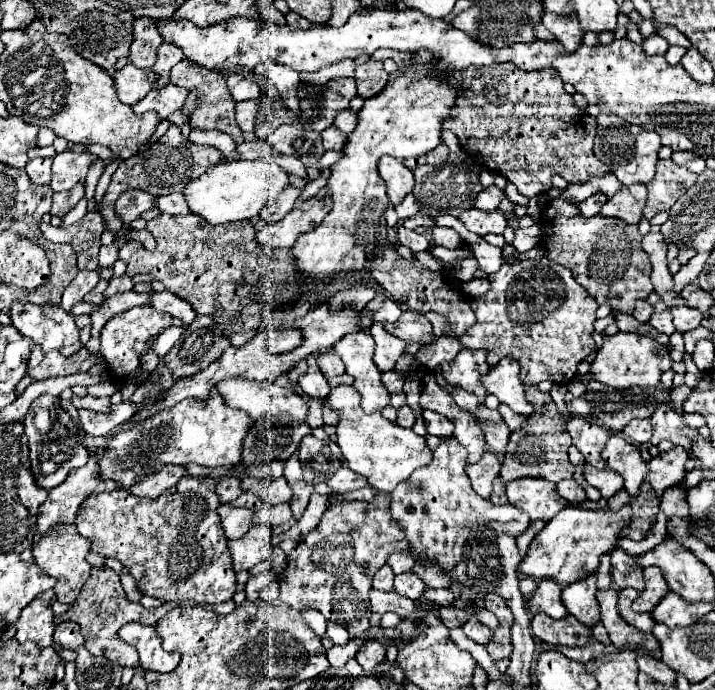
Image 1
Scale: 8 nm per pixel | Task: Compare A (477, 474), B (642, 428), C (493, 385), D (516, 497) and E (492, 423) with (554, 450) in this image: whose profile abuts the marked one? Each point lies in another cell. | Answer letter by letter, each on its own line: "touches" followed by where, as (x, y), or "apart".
A: touches (500, 466)
B: apart
C: touches (529, 402)
D: touches (534, 477)
E: touches (506, 444)

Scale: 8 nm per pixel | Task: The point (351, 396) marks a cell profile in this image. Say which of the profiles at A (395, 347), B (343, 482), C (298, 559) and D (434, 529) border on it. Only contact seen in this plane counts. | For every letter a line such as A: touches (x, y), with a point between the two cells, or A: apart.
A: apart
B: touches (357, 472)
C: touches (384, 491)
D: touches (412, 473)

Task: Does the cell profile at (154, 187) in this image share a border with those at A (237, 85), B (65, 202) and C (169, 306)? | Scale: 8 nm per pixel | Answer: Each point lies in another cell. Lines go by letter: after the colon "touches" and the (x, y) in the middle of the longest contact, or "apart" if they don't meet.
A: apart
B: apart
C: apart

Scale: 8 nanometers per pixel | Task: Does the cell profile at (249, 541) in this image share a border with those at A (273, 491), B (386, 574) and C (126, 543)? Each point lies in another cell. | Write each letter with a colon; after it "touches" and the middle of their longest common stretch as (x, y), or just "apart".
A: apart
B: apart
C: touches (230, 557)

